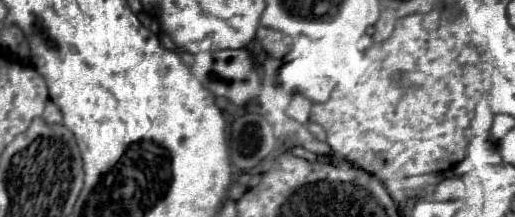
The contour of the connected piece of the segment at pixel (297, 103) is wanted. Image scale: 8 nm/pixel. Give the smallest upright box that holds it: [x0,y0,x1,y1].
[290,96,310,122]

